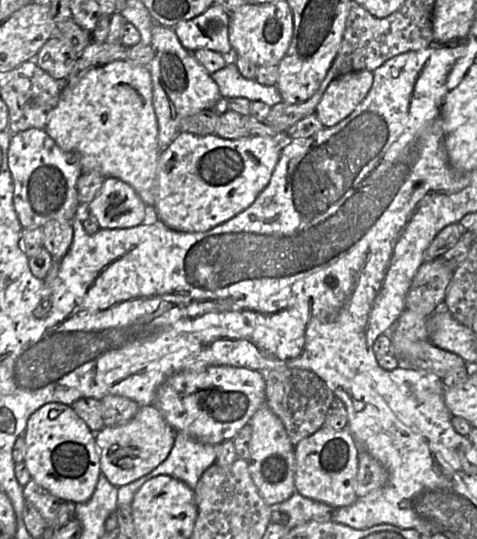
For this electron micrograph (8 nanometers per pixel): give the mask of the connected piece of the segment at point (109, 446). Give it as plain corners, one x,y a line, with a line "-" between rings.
155,405
139,406
138,412
126,424
104,426
95,433
101,473
117,487
150,473
169,456
175,433

